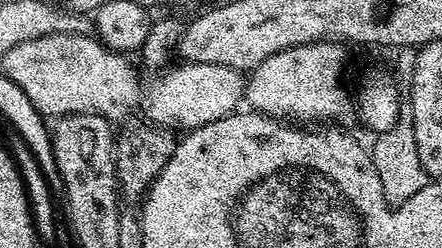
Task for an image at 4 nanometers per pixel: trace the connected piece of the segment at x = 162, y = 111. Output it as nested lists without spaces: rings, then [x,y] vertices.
[[[178,63],[158,78],[149,94],[154,121],[171,130],[192,130],[238,111],[242,103],[246,77],[231,66]]]

